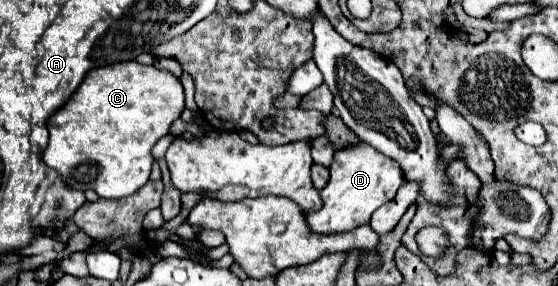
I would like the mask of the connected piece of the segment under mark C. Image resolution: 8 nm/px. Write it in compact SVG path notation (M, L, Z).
M121 61L107 67L99 67L87 73L73 97L49 119L49 145L43 151L43 161L57 169L71 189L93 189L99 197L121 199L139 191L151 175L155 163L151 149L169 133L173 121L181 117L185 109L185 91L181 81L155 65L141 65L137 61Z

